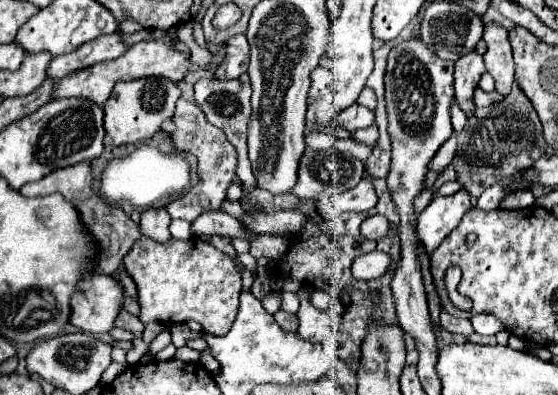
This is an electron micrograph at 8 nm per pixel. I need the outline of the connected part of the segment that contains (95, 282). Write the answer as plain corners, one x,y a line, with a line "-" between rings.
92,275
78,283
76,295
70,299
70,325
82,329
84,333
108,333
114,327
114,319
122,309
122,287
116,277

